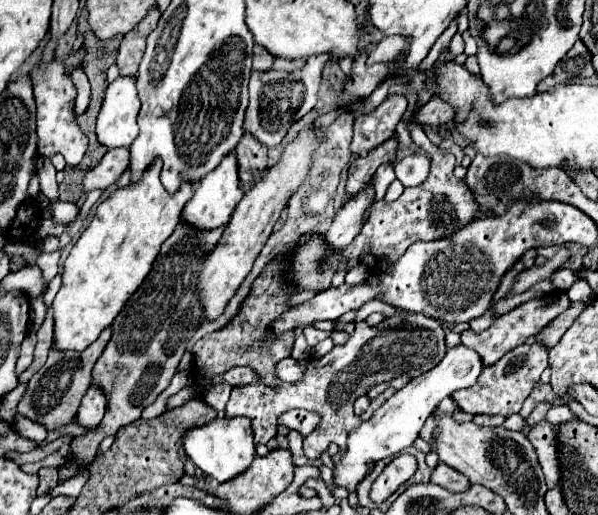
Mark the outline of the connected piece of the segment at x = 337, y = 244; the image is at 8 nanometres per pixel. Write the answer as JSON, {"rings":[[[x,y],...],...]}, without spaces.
{"rings":[[[371,186],[359,192],[355,200],[349,200],[341,208],[341,212],[337,212],[331,228],[325,234],[325,244],[329,252],[341,252],[345,246],[353,242],[353,238],[363,228],[363,212],[369,204],[373,204],[373,200],[375,200],[375,190]]]}

